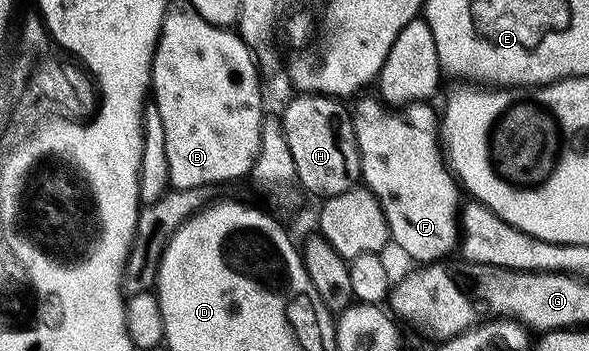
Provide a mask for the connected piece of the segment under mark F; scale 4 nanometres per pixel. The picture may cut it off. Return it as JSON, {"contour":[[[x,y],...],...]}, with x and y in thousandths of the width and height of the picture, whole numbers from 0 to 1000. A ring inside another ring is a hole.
{"contour":[[[611,276],[610,293],[599,302],[596,313],[596,350],[603,368],[603,396],[606,399],[606,422],[610,425],[610,493],[613,499],[613,519],[618,533],[630,541],[637,553],[638,570],[647,581],[650,613],[657,630],[657,647],[664,664],[662,684],[672,687],[694,718],[705,752],[730,752],[757,738],[759,721],[766,709],[778,704],[783,689],[783,573],[779,575],[779,553],[783,556],[783,533],[771,496],[766,493],[766,479],[759,467],[756,430],[749,413],[749,348],[742,333],[742,313],[732,305],[723,288],[694,291],[683,308],[666,308],[659,293],[637,279]]]}

